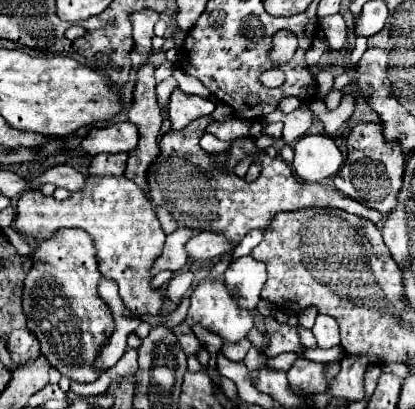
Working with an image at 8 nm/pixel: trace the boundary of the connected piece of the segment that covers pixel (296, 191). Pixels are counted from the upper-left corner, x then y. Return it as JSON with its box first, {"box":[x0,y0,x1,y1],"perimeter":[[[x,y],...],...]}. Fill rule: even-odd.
{"box":[149,115,385,245],"perimeter":[[[211,115],[201,117],[181,131],[169,131],[167,135],[163,135],[159,143],[161,155],[149,169],[151,203],[155,207],[165,207],[177,223],[193,227],[193,231],[221,231],[233,245],[239,245],[239,241],[251,229],[265,229],[279,211],[297,211],[305,207],[343,209],[361,219],[373,221],[379,229],[383,227],[385,215],[341,195],[331,185],[299,183],[297,177],[291,173],[291,167],[283,159],[271,159],[265,153],[255,153],[255,147],[251,143],[253,139],[249,137],[233,141],[229,149],[229,171],[213,171],[213,163],[209,163],[209,153],[199,147],[199,139],[203,137],[205,127],[211,121]],[[251,155],[255,155],[255,161],[261,161],[261,175],[257,181],[247,183],[233,173],[233,167],[241,159]]]}

